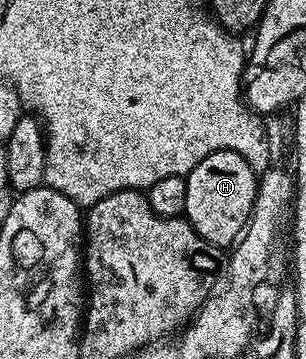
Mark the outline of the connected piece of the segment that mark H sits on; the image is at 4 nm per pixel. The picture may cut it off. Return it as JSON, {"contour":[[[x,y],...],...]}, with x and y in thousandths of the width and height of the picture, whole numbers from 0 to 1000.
{"contour":[[[706,423],[605,493],[611,574],[601,610],[650,655],[712,696],[745,694],[788,666],[833,574],[843,482],[778,423]]]}

